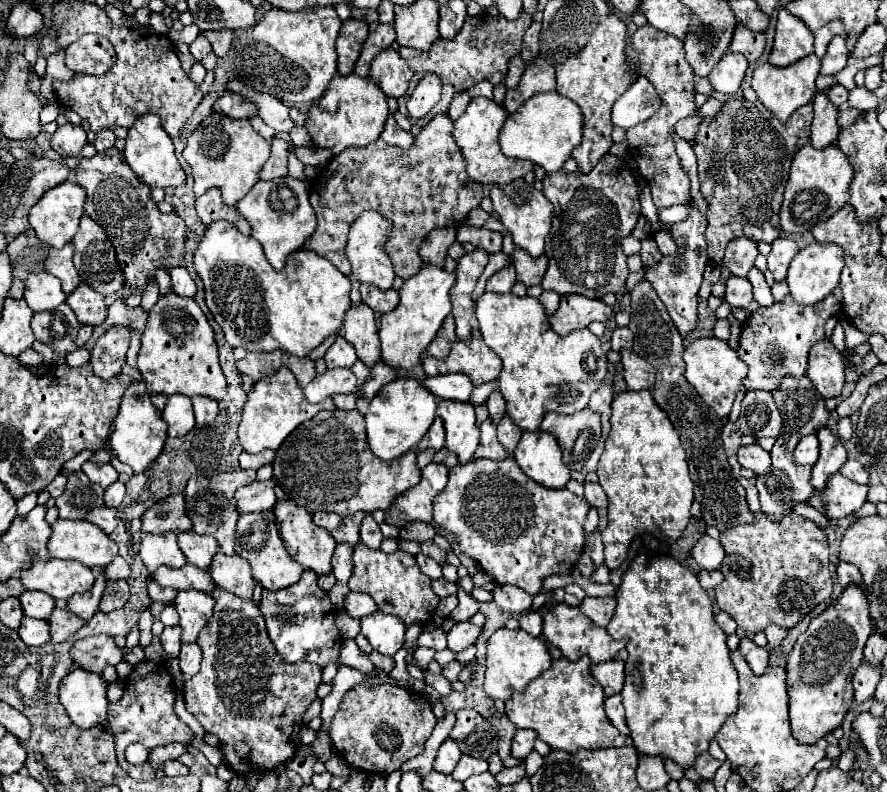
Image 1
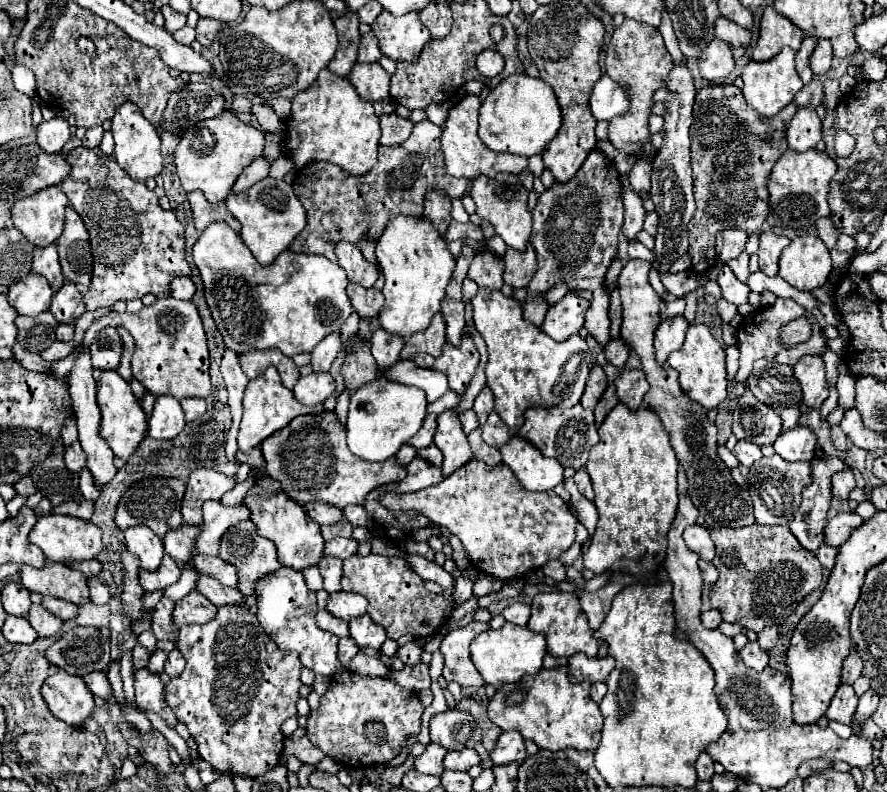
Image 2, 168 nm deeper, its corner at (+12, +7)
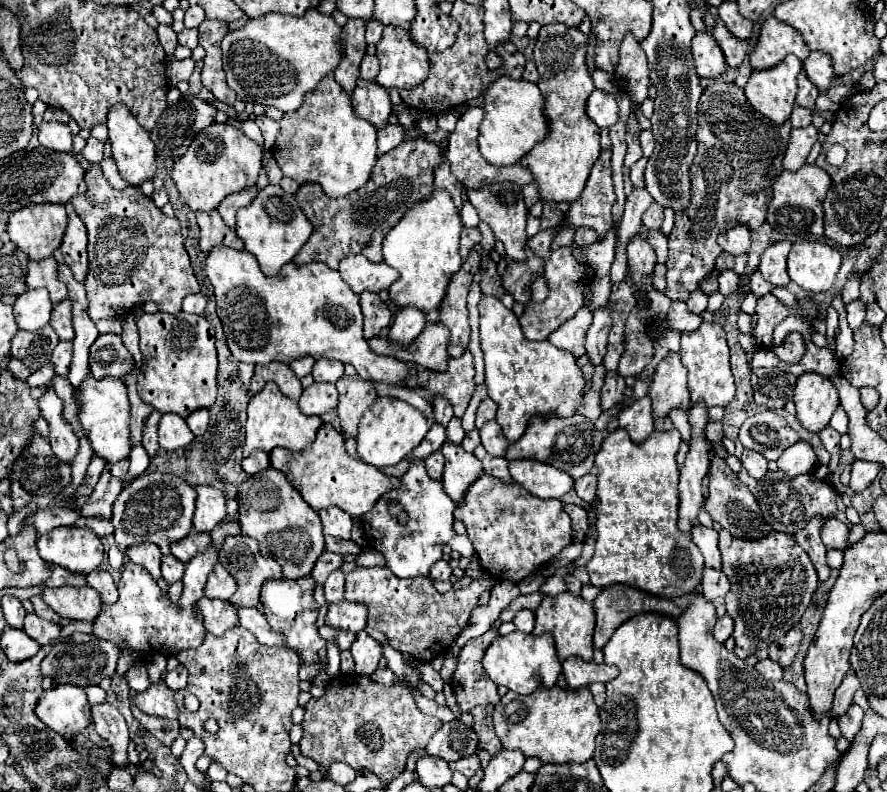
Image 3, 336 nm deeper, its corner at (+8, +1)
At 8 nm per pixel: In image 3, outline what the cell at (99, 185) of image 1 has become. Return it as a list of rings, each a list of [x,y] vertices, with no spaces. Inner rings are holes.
[[[99,164],[89,166],[85,182],[87,191],[75,196],[71,203],[89,232],[89,274],[85,280],[89,318],[93,322],[101,318],[119,318],[147,300],[157,302],[161,312],[177,314],[183,298],[199,292],[189,254],[183,246],[179,220],[165,216],[141,188],[113,188]]]

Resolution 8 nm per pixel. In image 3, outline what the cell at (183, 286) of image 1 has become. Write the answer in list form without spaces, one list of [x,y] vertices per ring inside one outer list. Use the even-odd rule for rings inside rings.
[[[191,294],[183,300],[183,310],[191,312],[191,314],[203,314],[205,306],[207,306],[207,300],[201,294]]]

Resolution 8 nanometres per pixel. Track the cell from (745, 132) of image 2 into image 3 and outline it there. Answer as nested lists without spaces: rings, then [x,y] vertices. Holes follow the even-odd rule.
[[[713,82],[709,88],[703,90],[699,100],[699,126],[697,126],[697,156],[691,164],[691,204],[687,210],[681,212],[681,216],[675,218],[675,226],[669,234],[669,258],[665,262],[667,266],[667,288],[665,296],[671,300],[687,300],[693,290],[699,288],[699,282],[713,272],[717,256],[723,252],[717,244],[717,236],[723,230],[729,230],[735,224],[743,224],[749,230],[757,230],[767,216],[767,206],[771,202],[771,186],[775,178],[783,172],[783,154],[789,144],[789,132],[791,122],[773,124],[759,112],[755,112],[745,94],[743,88],[735,86],[733,82]]]

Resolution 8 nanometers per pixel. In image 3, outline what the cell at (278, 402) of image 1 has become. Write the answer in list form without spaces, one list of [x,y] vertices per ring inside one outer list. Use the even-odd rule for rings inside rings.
[[[267,382],[267,386],[259,392],[253,394],[247,406],[247,424],[245,424],[245,448],[243,448],[243,456],[249,456],[253,450],[263,450],[263,452],[271,452],[277,446],[289,448],[293,452],[301,452],[311,440],[315,440],[315,434],[321,426],[321,418],[319,416],[305,416],[295,400],[289,400],[287,396],[281,394],[281,390],[275,386],[275,382]]]

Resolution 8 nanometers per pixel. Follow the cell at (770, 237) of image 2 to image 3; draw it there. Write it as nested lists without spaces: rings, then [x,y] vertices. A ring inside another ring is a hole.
[[[781,240],[781,242],[773,242],[761,256],[759,262],[759,272],[763,274],[763,278],[775,286],[787,286],[791,280],[787,276],[787,254],[791,250],[791,242],[789,240]]]

